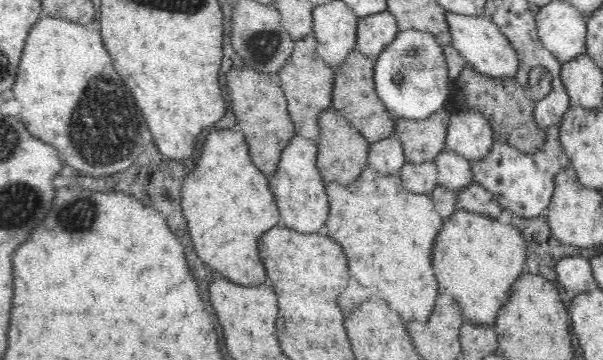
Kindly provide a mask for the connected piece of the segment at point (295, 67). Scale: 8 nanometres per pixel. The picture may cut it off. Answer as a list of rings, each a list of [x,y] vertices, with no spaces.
[[[311,34],[296,41],[291,56],[284,62],[278,75],[280,84],[287,99],[288,114],[297,135],[312,139],[320,138],[318,116],[332,108],[332,88],[334,87],[334,71],[318,55],[316,37]]]

